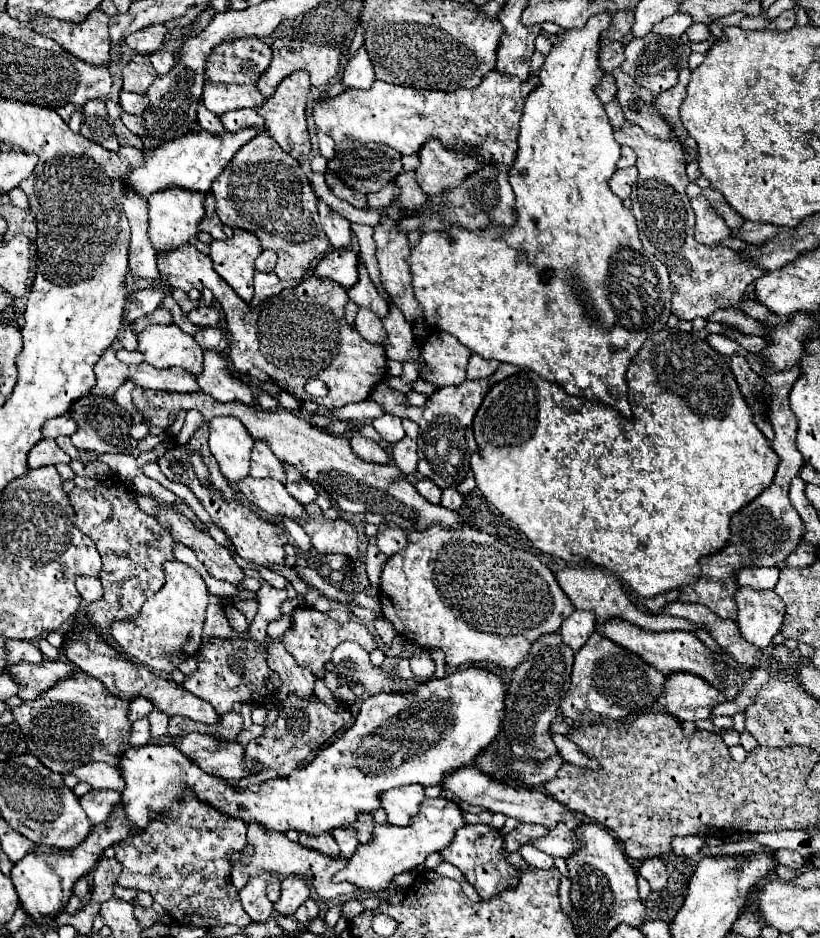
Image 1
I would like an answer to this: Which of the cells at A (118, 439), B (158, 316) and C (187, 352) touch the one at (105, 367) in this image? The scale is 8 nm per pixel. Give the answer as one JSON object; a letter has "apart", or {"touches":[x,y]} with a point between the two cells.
{"A":{"touches":[100,396]},"B":"apart","C":"apart"}

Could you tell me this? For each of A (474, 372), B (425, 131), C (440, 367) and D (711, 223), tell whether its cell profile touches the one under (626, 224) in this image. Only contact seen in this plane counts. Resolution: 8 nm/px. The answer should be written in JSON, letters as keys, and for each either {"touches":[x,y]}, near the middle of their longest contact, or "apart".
{"A":{"touches":[485,357]},"B":{"touches":[520,119]},"C":{"touches":[454,337]},"D":"apart"}

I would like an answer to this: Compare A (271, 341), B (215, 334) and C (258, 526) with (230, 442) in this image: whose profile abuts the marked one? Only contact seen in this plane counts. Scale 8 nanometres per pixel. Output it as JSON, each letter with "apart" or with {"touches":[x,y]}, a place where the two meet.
{"A":"apart","B":"apart","C":{"touches":[213,455]}}

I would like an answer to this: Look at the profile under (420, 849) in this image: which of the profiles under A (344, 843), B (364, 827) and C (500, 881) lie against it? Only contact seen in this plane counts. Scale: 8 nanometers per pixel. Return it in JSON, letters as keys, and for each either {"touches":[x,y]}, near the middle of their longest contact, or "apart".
{"A":{"touches":[353,851]},"B":{"touches":[369,839]},"C":{"touches":[452,838]}}

